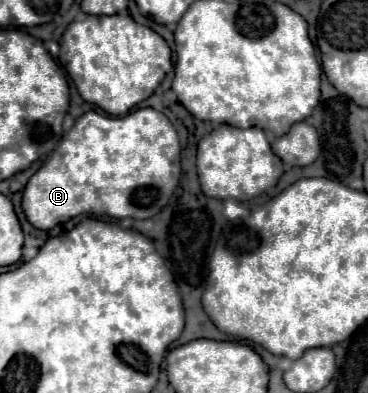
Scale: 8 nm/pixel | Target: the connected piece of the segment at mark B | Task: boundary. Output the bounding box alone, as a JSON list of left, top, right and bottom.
[22,108,180,230]

